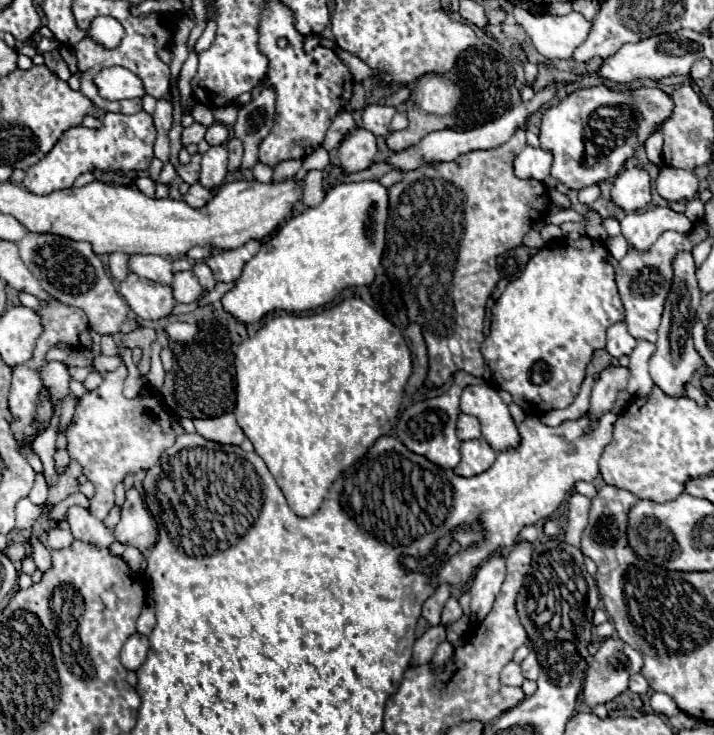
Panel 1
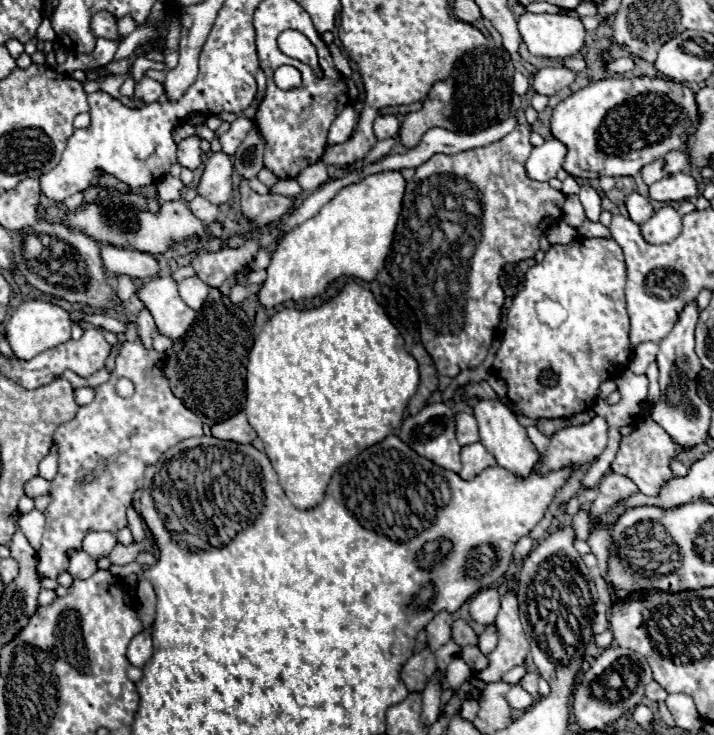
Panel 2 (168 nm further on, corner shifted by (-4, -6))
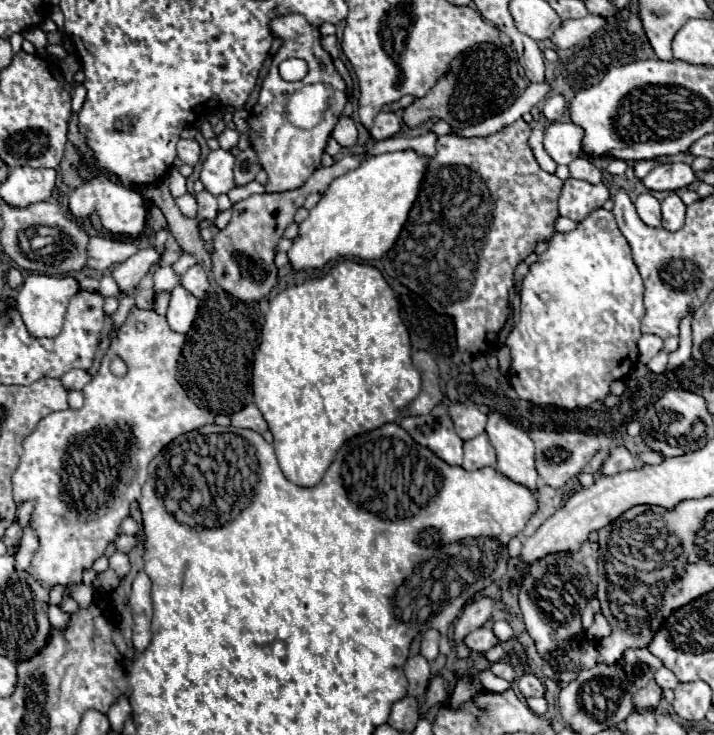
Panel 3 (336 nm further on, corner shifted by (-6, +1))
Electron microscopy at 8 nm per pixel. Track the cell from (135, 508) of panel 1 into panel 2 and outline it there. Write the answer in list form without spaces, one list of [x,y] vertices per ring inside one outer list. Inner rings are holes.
[[[134,542],[134,544],[130,544],[130,546],[116,544],[116,548],[110,552],[110,562],[112,562],[112,564],[118,564],[118,566],[130,564],[130,562],[136,560],[138,552],[140,552],[140,550],[146,550],[146,548],[152,550],[150,544],[138,544],[138,542]]]

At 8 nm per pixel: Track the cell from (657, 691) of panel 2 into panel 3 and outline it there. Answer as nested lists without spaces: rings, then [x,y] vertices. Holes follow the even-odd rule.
[[[660,667],[656,671],[656,683],[662,687],[662,689],[674,689],[678,685],[678,679],[674,677],[674,673],[670,673],[670,669],[666,667]]]

